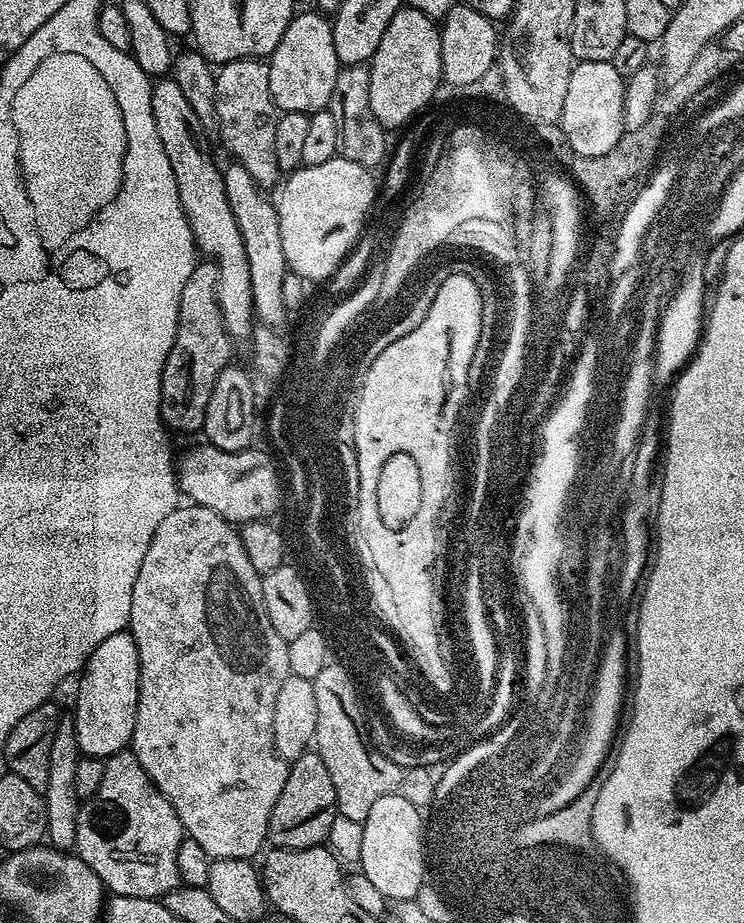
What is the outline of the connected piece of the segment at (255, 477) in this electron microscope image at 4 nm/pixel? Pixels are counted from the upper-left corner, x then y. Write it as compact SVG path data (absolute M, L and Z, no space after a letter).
M201 442L197 448L192 448L184 457L179 457L176 468L176 479L180 491L191 503L202 506L206 510L214 510L233 526L243 526L251 520L263 520L271 517L271 512L280 504L280 480L276 477L276 468L272 460L264 452L259 452L256 446L243 448L240 452L227 452L207 442Z

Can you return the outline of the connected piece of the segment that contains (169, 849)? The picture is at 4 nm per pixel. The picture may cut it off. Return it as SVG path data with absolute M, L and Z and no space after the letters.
M125 750L104 760L102 783L89 800L83 801L76 827L75 855L80 857L104 884L112 896L129 896L155 900L170 890L181 887L178 874L178 846L186 839L186 833L174 806L150 782L142 762L131 750Z

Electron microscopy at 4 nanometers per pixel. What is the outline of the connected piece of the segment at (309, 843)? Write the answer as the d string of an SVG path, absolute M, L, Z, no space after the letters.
M307 750L291 761L286 786L282 786L282 794L270 810L267 843L277 848L319 848L327 841L337 815L330 770L315 750Z

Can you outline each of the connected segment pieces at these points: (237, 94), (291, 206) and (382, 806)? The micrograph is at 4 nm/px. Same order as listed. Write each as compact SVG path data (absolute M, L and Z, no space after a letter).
M242 58L219 65L216 78L216 110L220 127L219 143L224 143L231 159L240 164L265 190L281 183L282 173L274 154L274 130L278 109L270 94L270 70L263 59Z
M339 154L330 162L304 164L287 173L275 193L274 203L280 216L282 254L286 254L291 271L313 282L337 274L334 262L340 260L340 252L348 249L348 239L356 236L355 227L364 217L366 198L372 197L372 177L369 169Z
M402 795L383 796L374 802L370 814L366 814L362 823L359 871L370 878L372 885L384 895L385 901L415 900L424 878L421 855L425 850L425 825L421 809L410 806Z

